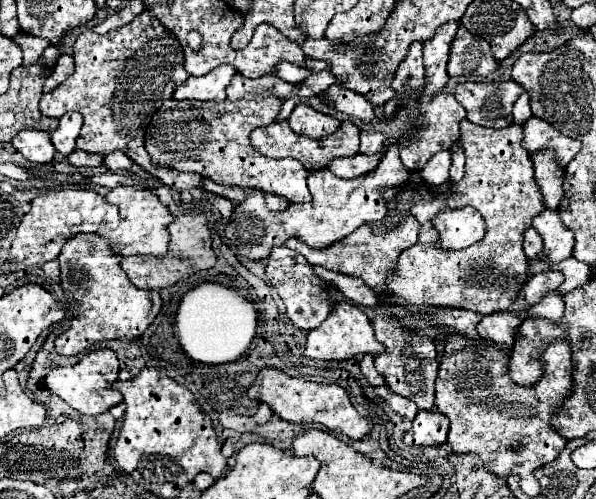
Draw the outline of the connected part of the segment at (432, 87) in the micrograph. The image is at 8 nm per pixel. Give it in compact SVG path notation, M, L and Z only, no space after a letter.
M447 23L437 29L437 33L423 43L423 55L425 55L426 85L421 89L421 97L439 93L445 83L449 81L447 75L447 57L449 57L449 45L455 37L459 23Z

